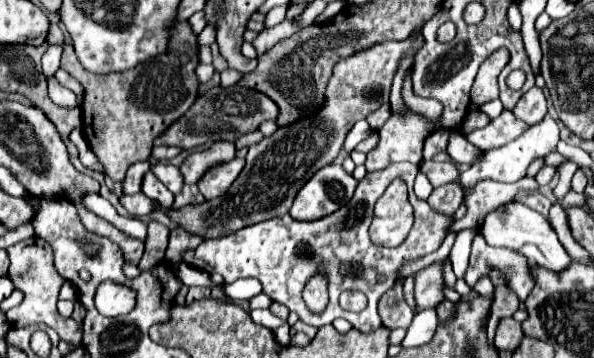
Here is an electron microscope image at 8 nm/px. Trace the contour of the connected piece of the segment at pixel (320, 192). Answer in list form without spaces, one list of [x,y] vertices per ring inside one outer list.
[[[329,164],[301,188],[289,214],[295,220],[317,220],[329,216],[351,200],[355,186],[357,180],[347,174],[343,166]]]

